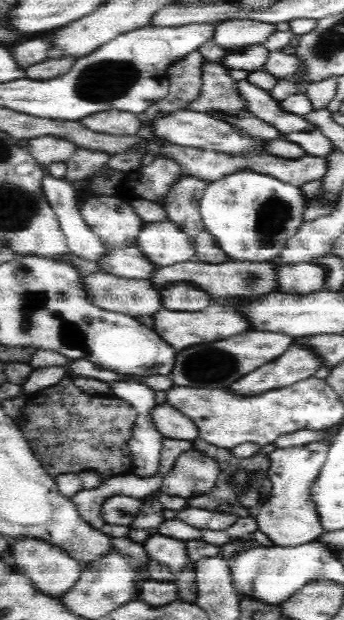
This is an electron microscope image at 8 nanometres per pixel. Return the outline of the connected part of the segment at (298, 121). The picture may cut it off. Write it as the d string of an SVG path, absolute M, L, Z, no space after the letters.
M248 79L235 81L235 91L246 104L248 114L274 125L282 134L315 130L304 115L287 113L281 107L281 102L275 100L269 91L251 84Z

